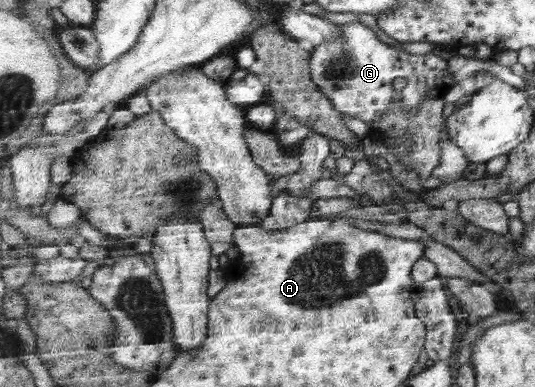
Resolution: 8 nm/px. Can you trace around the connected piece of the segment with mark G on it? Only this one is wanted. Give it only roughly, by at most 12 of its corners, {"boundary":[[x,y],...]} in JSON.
{"boundary":[[360,21],[314,48],[312,79],[366,124],[457,84],[447,60]]}

